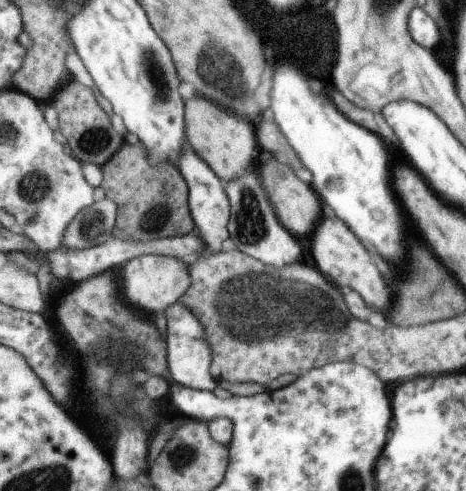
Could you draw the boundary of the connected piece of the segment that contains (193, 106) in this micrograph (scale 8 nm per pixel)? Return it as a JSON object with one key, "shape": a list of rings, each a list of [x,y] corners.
{"shape":[[[193,95],[186,102],[186,139],[189,147],[212,170],[212,173],[225,185],[241,176],[250,168],[254,157],[254,133],[247,119],[226,111],[220,105],[200,95]]]}

